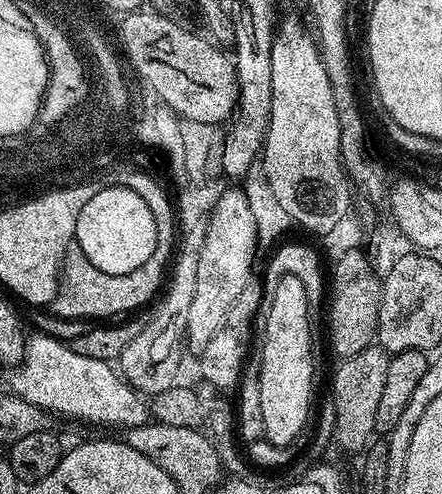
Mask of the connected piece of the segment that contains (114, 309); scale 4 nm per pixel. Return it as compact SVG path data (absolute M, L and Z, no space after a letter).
M71 244L60 267L59 292L49 305L50 312L61 316L68 321L72 319L99 319L101 317L113 317L115 315L127 315L131 313L131 279L135 270L130 273L111 274L102 273L78 247Z

